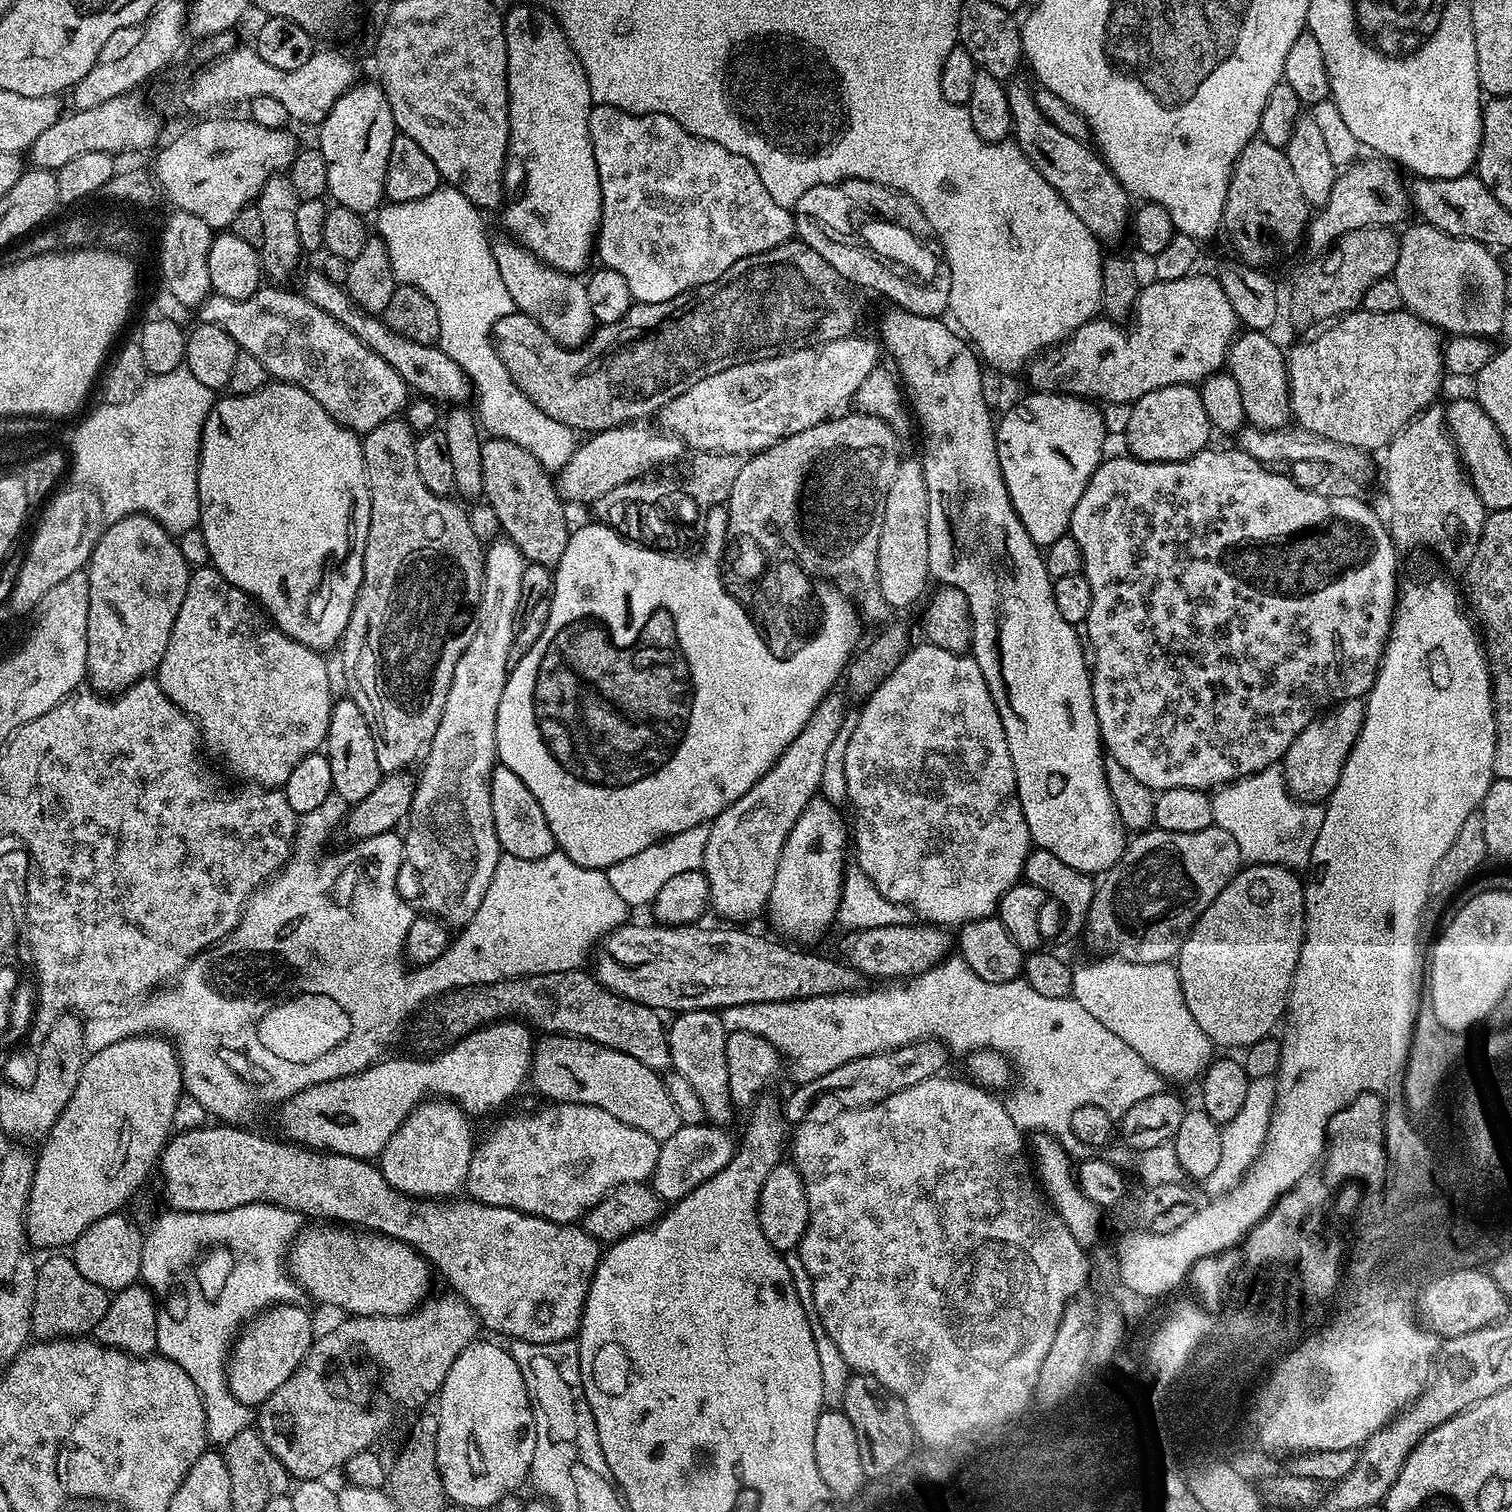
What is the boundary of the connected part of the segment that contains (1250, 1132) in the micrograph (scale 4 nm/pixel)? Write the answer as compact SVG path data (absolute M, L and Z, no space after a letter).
M1273 1077L1248 1081L1246 1102L1242 1102L1242 1106L1234 1114L1234 1118L1230 1118L1230 1122L1220 1129L1222 1154L1218 1157L1218 1166L1214 1166L1214 1170L1202 1181L1205 1197L1225 1196L1250 1170L1250 1166L1256 1161L1266 1142L1266 1134L1270 1126L1272 1107L1275 1101L1276 1081Z

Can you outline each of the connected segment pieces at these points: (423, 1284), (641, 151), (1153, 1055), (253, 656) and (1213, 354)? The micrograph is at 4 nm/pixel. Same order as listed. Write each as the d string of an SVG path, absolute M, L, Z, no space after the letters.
M344 1226L320 1227L305 1227L287 1258L292 1279L307 1295L354 1316L405 1316L424 1303L433 1273L416 1249L390 1236L355 1236Z
M597 104L588 125L602 186L602 218L594 252L598 260L600 256L603 267L618 270L626 278L633 301L666 302L727 276L730 266L742 262L742 258L774 250L774 246L793 239L793 213L770 198L762 178L758 178L758 170L742 154L734 154L713 140L698 138L674 118L657 112L639 116L636 112Z
M1108 959L1088 960L1085 964L1072 968L1072 999L1078 1002L1078 1006L1083 1006L1093 1018L1098 1018L1098 1022L1102 1022L1106 1030L1118 1034L1118 1038L1122 1038L1126 1046L1132 1047L1141 1056L1142 1062L1149 1064L1165 1081L1199 1077L1206 1061L1213 1055L1211 1052L1214 1051L1214 1045L1210 1038L1206 1038L1206 1034L1202 1034L1202 1026L1194 1022L1190 1010L1186 1010L1175 963L1139 964Z
M197 568L189 575L186 598L182 598L182 610L178 610L178 618L174 618L174 630L170 630L170 643L166 646L166 654L162 654L158 679L166 698L177 704L181 712L186 712L195 719L203 747L208 747L216 756L225 756L232 763L233 770L244 779L241 781L251 782L261 788L283 789L286 778L290 778L294 766L298 766L298 762L302 762L302 758L306 758L312 752L321 751L322 745L327 741L334 697L330 692L325 653L315 652L310 646L302 646L302 642L289 638L269 620L268 613L253 597L238 590L238 586L226 582L226 578L222 578L217 568Z
M1193 274L1183 276L1177 280L1153 279L1151 283L1145 283L1140 289L1140 296L1136 299L1135 313L1127 325L1127 327L1129 326L1128 332L1124 329L1124 326L1107 318L1093 318L1086 321L1082 326L1078 326L1078 330L1074 330L1067 340L1041 351L1027 365L1026 373L1028 372L1028 380L1033 384L1031 387L1038 392L1061 392L1064 396L1082 396L1093 402L1105 400L1108 404L1125 404L1125 406L1128 406L1138 398L1150 394L1150 390L1158 390L1159 388L1174 386L1175 384L1191 384L1196 386L1205 380L1207 376L1213 376L1216 372L1221 371L1228 359L1228 348L1238 335L1238 321L1234 312L1234 306L1230 306L1230 298L1226 298L1219 279L1215 275L1199 276L1199 274Z

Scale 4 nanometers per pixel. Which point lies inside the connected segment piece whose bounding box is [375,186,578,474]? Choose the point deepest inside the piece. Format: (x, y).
(438, 244)

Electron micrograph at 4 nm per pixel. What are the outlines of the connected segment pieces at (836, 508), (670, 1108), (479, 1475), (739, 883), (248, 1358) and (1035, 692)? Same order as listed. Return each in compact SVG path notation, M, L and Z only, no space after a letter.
M837 414L832 417L831 420L824 420L818 426L810 426L810 430L802 430L798 434L793 436L787 436L784 440L780 440L774 446L770 446L765 450L765 452L755 453L741 463L740 469L738 470L738 478L734 478L732 487L729 488L726 497L726 511L728 514L728 523L734 523L736 528L740 529L741 532L751 533L751 536L756 537L756 540L764 542L765 544L777 545L779 543L785 546L786 550L793 551L798 554L799 557L803 559L809 568L814 568L817 572L827 572L829 575L840 576L840 579L855 579L861 576L861 580L865 581L867 579L874 579L877 577L876 574L876 561L880 559L880 539L882 538L882 522L884 521L884 515L886 514L886 502L888 501L888 495L892 489L893 484L897 483L898 473L900 471L900 462L902 459L902 453L900 453L900 448L896 445L896 440L898 440L898 434L893 428L888 425L882 418L874 418L873 416L866 416L863 414L855 414L856 416L844 416L848 414Z
M548 1034L545 1040L537 1039L532 1050L532 1066L530 1084L533 1084L549 1101L557 1104L585 1104L598 1106L598 1110L606 1110L606 1114L614 1114L618 1122L626 1122L626 1126L634 1126L642 1130L642 1134L650 1134L655 1140L665 1140L681 1126L678 1109L670 1098L670 1090L665 1077L650 1066L642 1066L638 1058L630 1058L630 1054L622 1054L618 1050L610 1050L610 1046L595 1044L592 1040L581 1040L579 1036Z
M483 1338L466 1346L466 1350L454 1358L454 1366L450 1366L450 1374L446 1374L446 1382L439 1390L439 1400L440 1420L435 1421L436 1465L445 1497L465 1510L487 1510L500 1499L513 1495L517 1491L516 1487L529 1479L532 1471L536 1423L522 1370L518 1370L518 1362L514 1362L511 1351L507 1347L499 1348Z
M829 694L816 708L810 722L786 746L783 754L774 762L774 766L759 780L738 802L731 804L722 814L718 814L711 821L704 838L704 862L702 870L708 879L708 899L711 911L725 916L728 922L748 922L751 916L756 916L765 911L770 898L770 886L774 886L774 870L778 870L778 858L782 858L782 848L786 842L790 830L794 830L794 824L810 801L820 792L822 782L822 765L826 763L826 750L830 750L830 742L838 734L842 726L846 709L844 700L837 694Z
M299 1303L274 1304L253 1316L240 1329L228 1354L228 1385L240 1404L259 1406L264 1403L300 1363L314 1339L312 1320Z
M896 306L884 316L880 324L879 339L886 347L886 352L896 359L895 367L898 369L899 379L906 389L907 399L914 409L914 416L920 419L920 428L924 431L924 477L928 491L928 574L933 581L940 584L949 584L951 588L962 590L970 602L970 618L972 619L972 646L970 654L978 662L978 670L982 670L982 678L990 686L990 694L994 698L994 706L1002 718L1002 730L1006 730L1006 746L1010 746L1010 762L1014 762L1014 778L1016 779L1016 793L1018 802L1022 806L1022 814L1026 818L1026 826L1032 835L1035 847L1050 850L1054 858L1062 858L1066 866L1074 866L1074 870L1089 874L1103 874L1113 868L1118 858L1124 852L1126 843L1126 829L1120 821L1114 798L1107 789L1107 780L1104 774L1105 755L1102 753L1100 727L1096 717L1096 707L1092 697L1092 677L1090 664L1086 659L1086 648L1082 643L1077 629L1062 614L1058 614L1058 606L1054 606L1054 590L1051 576L1048 575L1045 557L1041 549L1026 534L1026 526L1018 518L1014 506L1008 497L1006 482L1002 478L1002 470L998 466L996 453L996 425L994 414L986 406L986 398L982 398L982 361L973 345L955 327L947 328L943 319L935 316L919 316L913 312L905 312Z

